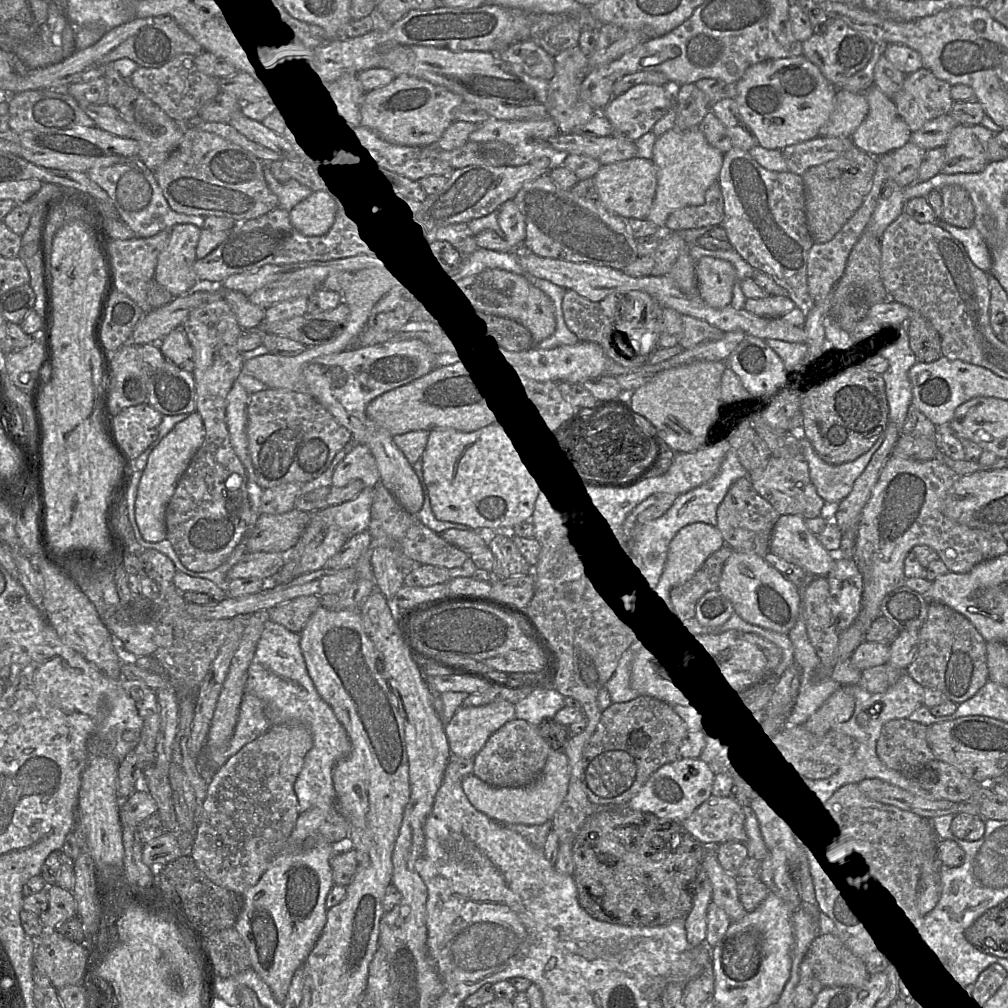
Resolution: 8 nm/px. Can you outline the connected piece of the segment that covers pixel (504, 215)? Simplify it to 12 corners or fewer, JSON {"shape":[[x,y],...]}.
{"shape":[[513,199],[495,212],[509,250],[526,236],[526,223]]}

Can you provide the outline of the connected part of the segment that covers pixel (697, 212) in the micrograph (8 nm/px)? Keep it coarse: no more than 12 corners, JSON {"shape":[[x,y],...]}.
{"shape":[[718,181],[705,193],[700,206],[671,213],[667,231],[719,225],[724,199]]}

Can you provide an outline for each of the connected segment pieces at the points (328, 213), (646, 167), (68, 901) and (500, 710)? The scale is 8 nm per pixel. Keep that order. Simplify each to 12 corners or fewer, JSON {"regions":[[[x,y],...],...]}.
{"regions":[[[312,192],[290,211],[304,236],[322,236],[334,225],[336,205]],[[652,160],[601,166],[595,198],[623,219],[647,219]],[[47,886],[48,907],[39,915],[46,931],[76,916],[72,891]],[[507,701],[460,707],[444,725],[451,753],[473,759],[515,718]]]}

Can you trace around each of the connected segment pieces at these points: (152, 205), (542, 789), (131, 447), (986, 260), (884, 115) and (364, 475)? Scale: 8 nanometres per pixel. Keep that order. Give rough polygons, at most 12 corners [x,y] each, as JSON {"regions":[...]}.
{"regions":[[[138,157],[86,174],[137,238],[205,217],[169,207]],[[551,749],[530,784],[462,778],[470,803],[504,824],[541,825],[565,799],[564,750]],[[148,402],[114,416],[131,462],[158,438],[163,416]],[[934,223],[964,246],[976,267],[990,273],[991,251],[975,226]],[[877,86],[851,135],[880,157],[911,136],[896,106]],[[362,444],[336,466],[335,487],[380,485],[376,459]]]}

